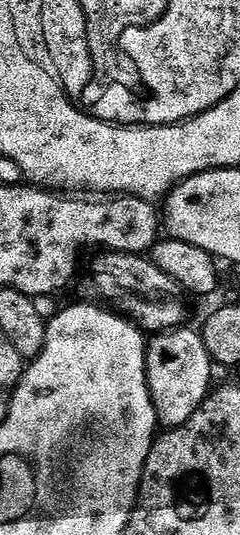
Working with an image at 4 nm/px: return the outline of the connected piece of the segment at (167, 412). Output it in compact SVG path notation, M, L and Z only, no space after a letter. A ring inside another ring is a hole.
M175 328L173 331L162 331L159 337L150 337L146 347L146 378L150 388L150 398L152 399L152 412L158 416L159 422L163 426L173 427L188 423L192 415L196 413L203 402L209 397L212 389L212 369L214 362L206 349L205 342L201 334L190 329Z

